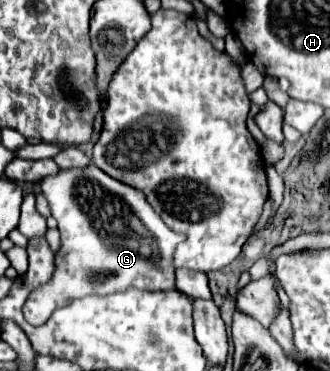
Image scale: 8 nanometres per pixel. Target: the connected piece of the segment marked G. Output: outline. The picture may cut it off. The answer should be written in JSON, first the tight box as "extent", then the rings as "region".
{"extent":[24,163,184,327],"region":[[[90,163],[84,169],[80,167],[62,169],[56,175],[42,179],[40,191],[48,201],[52,217],[58,221],[62,247],[60,247],[60,253],[56,255],[56,273],[52,281],[38,287],[24,303],[24,317],[30,325],[38,327],[46,323],[46,319],[50,319],[54,309],[66,305],[70,299],[76,299],[76,297],[108,295],[114,291],[124,291],[126,287],[138,287],[138,289],[150,289],[150,291],[176,287],[172,253],[178,247],[178,243],[184,239],[184,235],[174,233],[170,227],[162,223],[156,211],[150,209],[142,191],[112,179],[102,169],[94,167],[94,163]]]}

